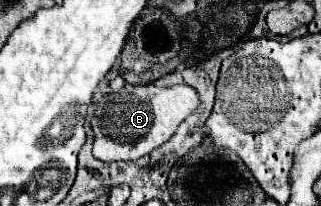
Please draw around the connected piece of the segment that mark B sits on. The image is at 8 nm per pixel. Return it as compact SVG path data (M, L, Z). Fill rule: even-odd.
M126 85L122 91L112 91L106 95L104 105L96 105L92 119L96 135L94 157L100 161L136 161L166 143L198 105L200 97L192 85L174 85L168 89L156 85Z

